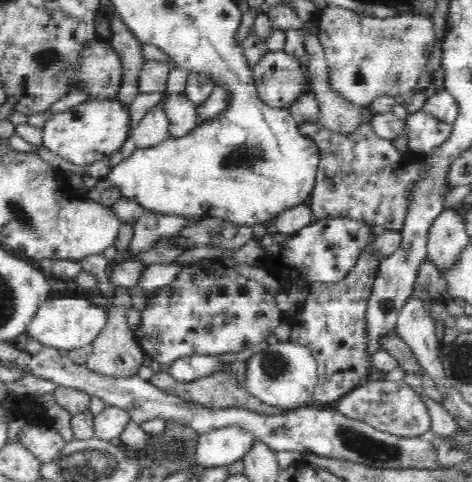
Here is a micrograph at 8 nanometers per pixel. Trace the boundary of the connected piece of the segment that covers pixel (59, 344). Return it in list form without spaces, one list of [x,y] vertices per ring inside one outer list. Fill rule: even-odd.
[[[83,295],[63,296],[46,299],[35,312],[27,325],[25,336],[35,340],[41,346],[73,351],[88,346],[105,329],[108,316],[105,309],[87,301]]]

